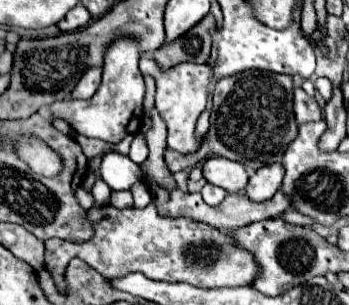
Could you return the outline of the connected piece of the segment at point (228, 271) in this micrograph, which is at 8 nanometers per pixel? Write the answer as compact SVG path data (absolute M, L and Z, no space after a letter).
M111 205L89 209L87 219L91 221L95 235L85 243L71 243L49 239L45 243L45 265L53 275L55 283L63 277L67 263L73 257L83 259L105 279L121 277L125 273L139 271L151 279L159 281L175 281L175 283L191 283L195 287L243 287L253 285L255 277L259 277L259 265L251 253L247 253L241 245L235 245L231 231L221 231L205 223L197 223L185 217L159 217L155 205L147 205L145 209L115 209Z

